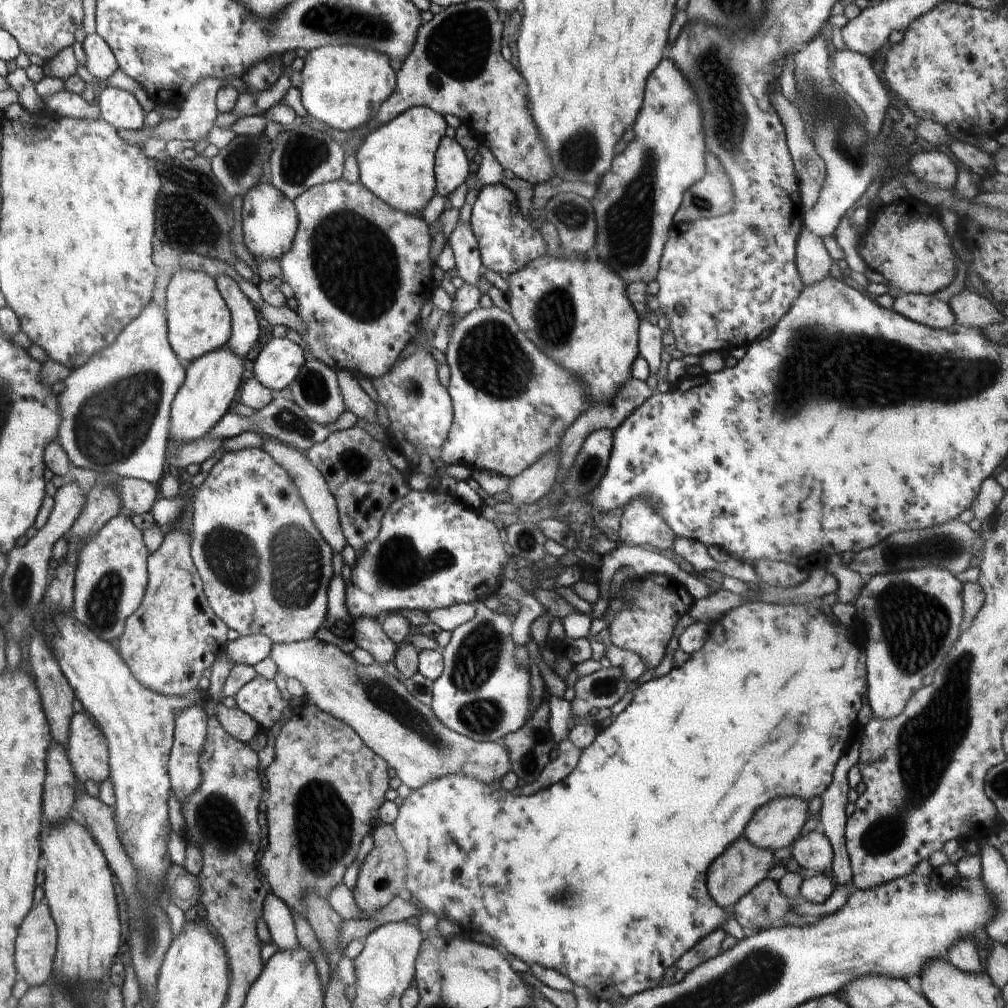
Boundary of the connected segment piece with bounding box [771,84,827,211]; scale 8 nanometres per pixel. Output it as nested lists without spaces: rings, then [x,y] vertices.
[[[780,84],[775,86],[771,94],[771,103],[786,131],[787,145],[799,180],[799,191],[804,210],[810,210],[814,206],[814,203],[817,202],[820,191],[827,179],[825,162],[821,159],[821,156],[817,153],[817,150],[813,147],[810,138],[806,134],[800,111],[797,109],[797,106],[794,106],[782,95]]]

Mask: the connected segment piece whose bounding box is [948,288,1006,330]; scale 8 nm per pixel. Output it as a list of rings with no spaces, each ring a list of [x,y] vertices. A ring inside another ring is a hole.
[[[966,288],[952,296],[948,305],[955,314],[956,323],[981,330],[1006,319],[997,304],[991,304],[982,295]]]

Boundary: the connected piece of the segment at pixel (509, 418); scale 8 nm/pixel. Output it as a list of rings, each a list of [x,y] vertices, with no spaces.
[[[478,307],[476,310],[464,315],[464,318],[457,322],[457,325],[453,328],[449,336],[449,343],[445,354],[449,369],[451,370],[451,379],[449,380],[447,391],[451,396],[453,406],[453,423],[444,444],[441,446],[439,454],[441,460],[446,462],[446,464],[462,465],[476,471],[496,471],[497,473],[513,478],[524,472],[526,468],[530,468],[538,459],[541,459],[542,455],[558,448],[559,439],[562,438],[562,435],[590,407],[587,390],[579,382],[579,378],[576,375],[571,375],[571,372],[567,371],[567,368],[558,368],[558,364],[554,364],[552,359],[549,359],[542,351],[539,351],[534,346],[533,342],[528,340],[528,337],[522,332],[522,329],[517,325],[512,315],[504,312],[499,307]]]

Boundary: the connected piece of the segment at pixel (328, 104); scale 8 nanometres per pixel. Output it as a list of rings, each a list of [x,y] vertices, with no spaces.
[[[352,44],[326,45],[309,50],[304,59],[300,72],[302,82],[298,88],[303,107],[309,117],[342,132],[366,125],[394,92],[397,83],[389,56],[372,49],[361,49]]]

